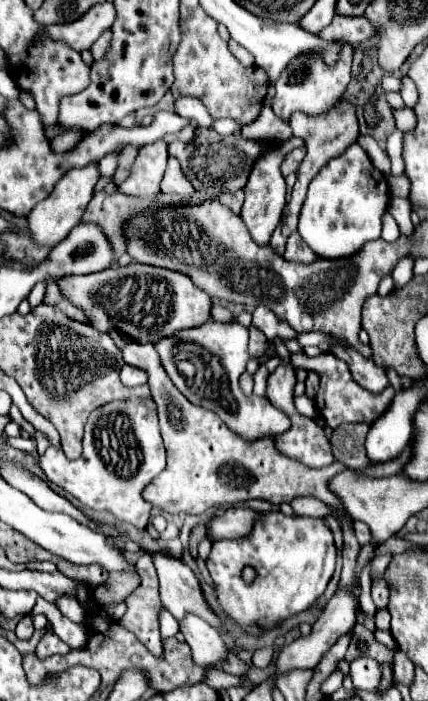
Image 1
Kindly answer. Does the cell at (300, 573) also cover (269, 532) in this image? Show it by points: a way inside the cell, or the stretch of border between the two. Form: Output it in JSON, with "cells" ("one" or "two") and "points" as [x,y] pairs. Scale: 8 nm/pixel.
{"cells":"one","points":[[288,549]]}

